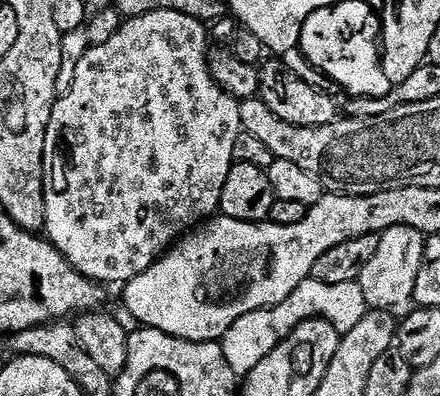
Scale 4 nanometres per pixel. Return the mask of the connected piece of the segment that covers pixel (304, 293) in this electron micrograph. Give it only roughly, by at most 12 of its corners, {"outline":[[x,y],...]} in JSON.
{"outline":[[306,279],[220,340],[245,377],[306,319],[339,333],[366,316],[362,286]]}

